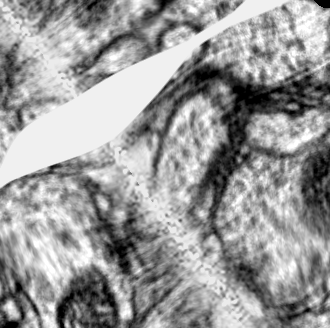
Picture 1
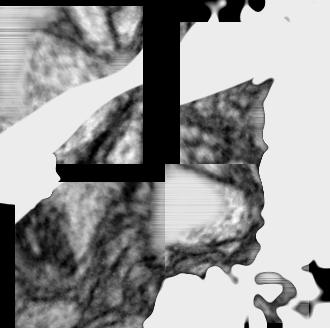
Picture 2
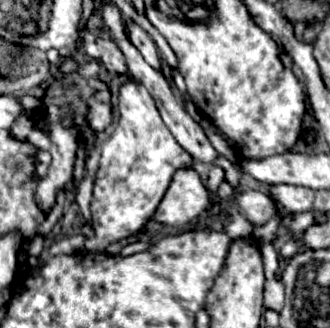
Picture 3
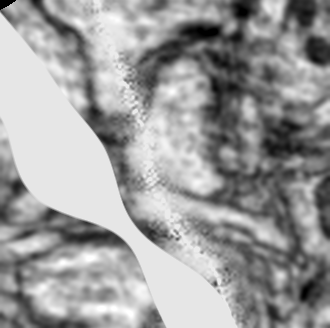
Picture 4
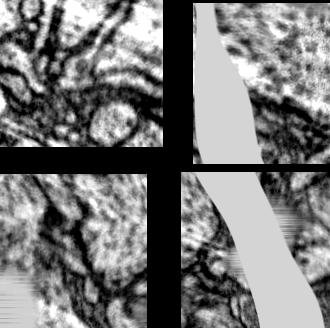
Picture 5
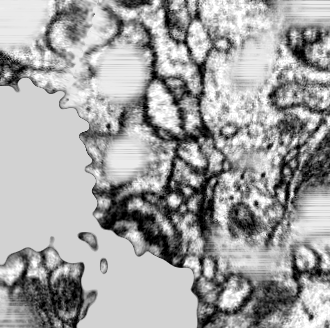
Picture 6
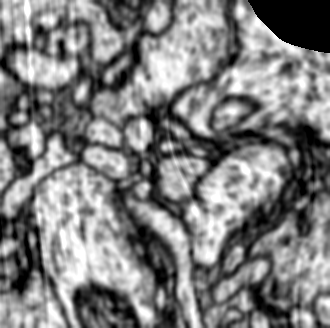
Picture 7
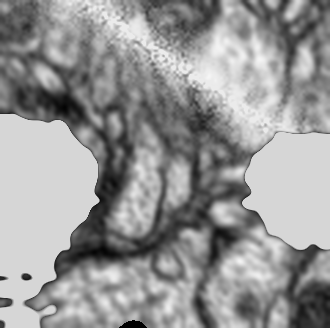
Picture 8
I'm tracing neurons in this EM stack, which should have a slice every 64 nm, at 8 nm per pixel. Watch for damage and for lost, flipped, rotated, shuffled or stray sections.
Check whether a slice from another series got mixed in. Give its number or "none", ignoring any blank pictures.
6

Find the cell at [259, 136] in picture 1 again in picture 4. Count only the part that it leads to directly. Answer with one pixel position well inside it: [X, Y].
[273, 0]

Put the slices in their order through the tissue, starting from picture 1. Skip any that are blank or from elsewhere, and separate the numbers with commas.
1, 8, 7, 4, 3, 2, 5

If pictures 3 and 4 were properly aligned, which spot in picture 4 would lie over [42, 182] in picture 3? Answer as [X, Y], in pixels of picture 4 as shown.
[261, 76]

